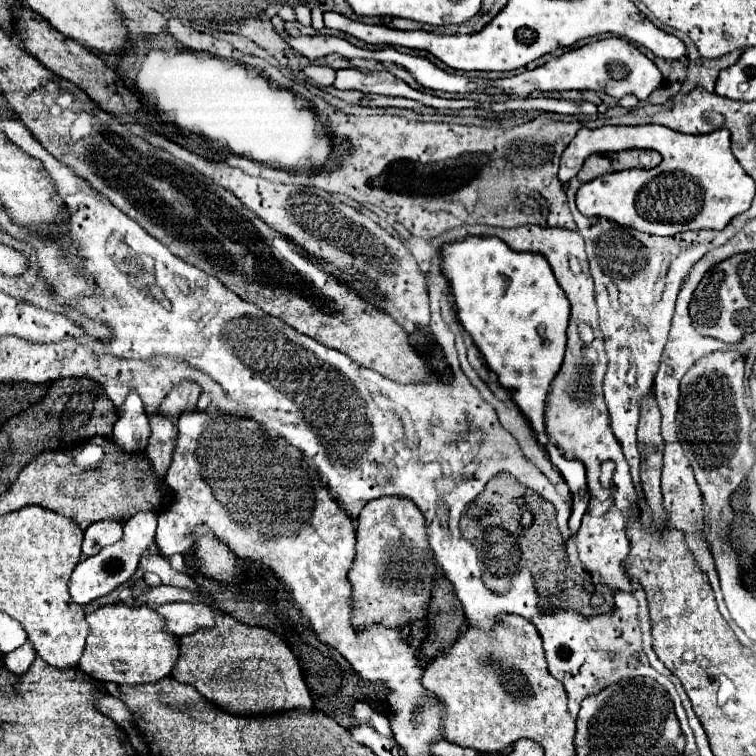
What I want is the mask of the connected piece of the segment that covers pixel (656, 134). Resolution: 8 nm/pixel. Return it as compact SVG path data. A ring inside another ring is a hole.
M635 125L635 127L599 127L587 129L581 127L575 139L567 145L561 155L561 165L569 165L571 161L583 161L591 153L613 153L629 147L655 149L663 155L659 169L651 181L651 185L701 185L701 213L693 217L693 221L685 221L685 225L649 225L649 233L653 235L677 235L689 229L723 229L735 215L747 211L755 197L755 181L745 173L745 169L737 163L729 147L729 131L717 129L705 135L685 135L671 131L663 125Z

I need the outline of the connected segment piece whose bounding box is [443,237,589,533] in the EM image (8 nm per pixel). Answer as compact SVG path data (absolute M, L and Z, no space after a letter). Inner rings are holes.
M467 237L459 243L443 245L443 275L453 289L459 323L473 337L489 369L497 373L499 383L513 395L513 401L531 421L551 463L565 477L573 497L569 531L577 533L589 503L585 465L581 465L579 459L565 459L559 449L549 443L543 423L545 397L565 355L571 311L567 295L543 255L529 251L517 253L497 237Z

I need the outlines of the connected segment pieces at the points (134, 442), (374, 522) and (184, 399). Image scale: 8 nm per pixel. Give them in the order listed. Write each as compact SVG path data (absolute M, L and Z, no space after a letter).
M133 391L127 395L125 403L119 409L119 419L113 427L113 441L121 445L127 453L143 451L151 435L149 417L145 413L141 397Z
M395 495L369 501L357 517L357 555L349 571L355 603L353 625L367 629L383 623L407 629L409 623L425 617L435 573L425 519L417 505Z
M183 381L181 385L177 385L175 389L169 391L169 395L165 397L165 401L159 407L159 413L177 421L181 413L191 411L197 405L197 399L201 395L201 387L193 381Z

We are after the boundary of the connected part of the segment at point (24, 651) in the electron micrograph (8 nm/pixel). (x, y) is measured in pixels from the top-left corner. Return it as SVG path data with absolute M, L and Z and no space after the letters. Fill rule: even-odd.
M25 641L25 645L21 645L19 649L16 649L16 651L9 653L9 655L5 657L5 665L7 665L7 669L9 669L11 673L23 675L23 673L29 669L35 657L36 651L33 645L31 645L31 641Z

